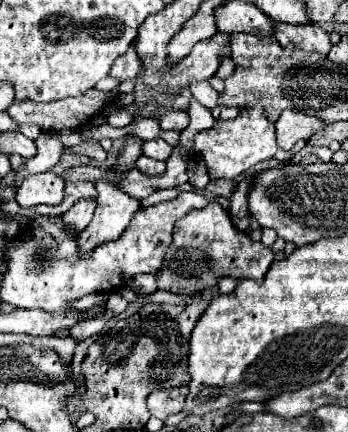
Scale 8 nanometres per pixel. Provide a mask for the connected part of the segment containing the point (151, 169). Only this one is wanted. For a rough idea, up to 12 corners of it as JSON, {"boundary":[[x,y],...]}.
{"boundary":[[139,156],[135,166],[147,176],[163,174],[165,164]]}

